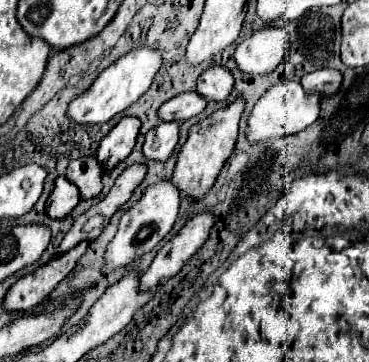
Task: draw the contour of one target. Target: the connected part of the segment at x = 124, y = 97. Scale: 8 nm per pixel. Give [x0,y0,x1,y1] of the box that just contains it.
[69,47,161,123]

